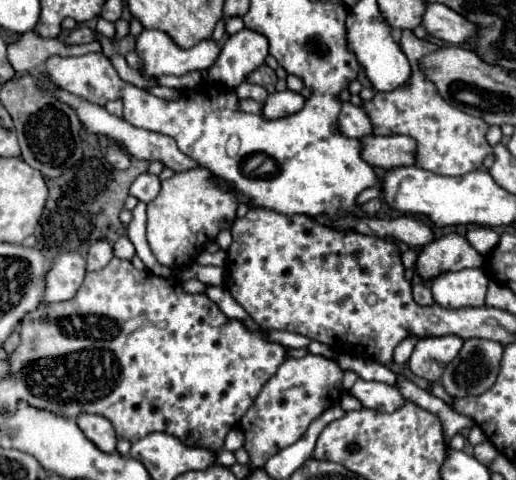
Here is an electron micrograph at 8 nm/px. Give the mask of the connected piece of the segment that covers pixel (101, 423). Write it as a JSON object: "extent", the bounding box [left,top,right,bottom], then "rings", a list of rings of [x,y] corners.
{"extent":[77,414,117,452],"rings":[[[79,414],[77,416],[79,428],[85,432],[85,436],[95,442],[103,452],[115,452],[117,436],[111,426],[111,422],[105,416],[99,414]]]}

